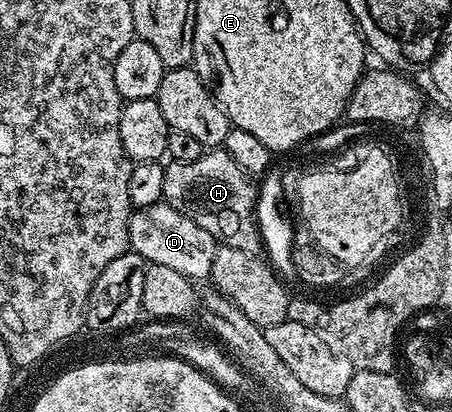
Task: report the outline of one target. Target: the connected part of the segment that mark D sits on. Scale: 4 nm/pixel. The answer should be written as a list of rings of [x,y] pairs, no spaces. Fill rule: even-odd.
[[[159,201],[148,209],[135,209],[129,219],[129,249],[143,257],[144,262],[169,267],[189,279],[195,277],[210,278],[213,267],[213,255],[217,242],[205,227],[197,227],[193,219],[181,215],[166,201]]]

